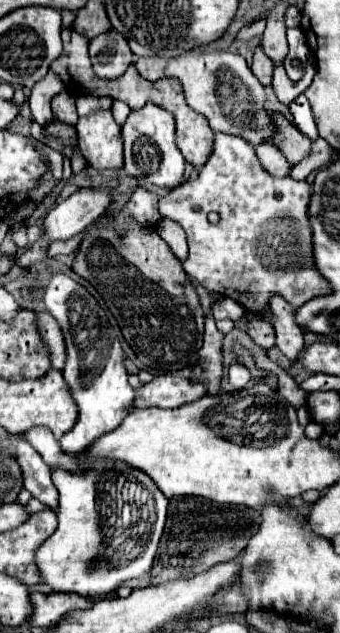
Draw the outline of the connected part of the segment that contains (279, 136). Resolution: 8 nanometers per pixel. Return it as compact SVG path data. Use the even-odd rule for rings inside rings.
M273 115L273 119L275 119L275 125L277 125L277 133L275 133L275 139L271 139L271 143L281 147L281 151L287 155L287 161L291 161L291 165L297 165L309 153L311 139L305 137L285 117Z

